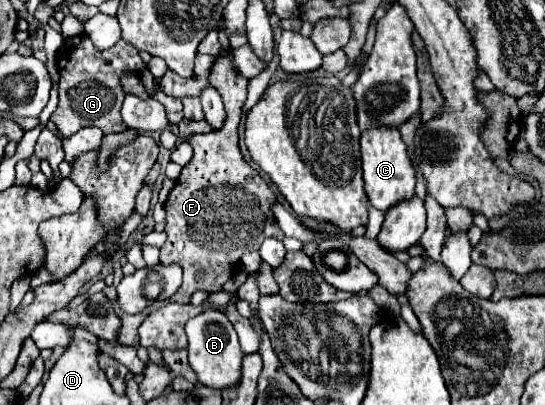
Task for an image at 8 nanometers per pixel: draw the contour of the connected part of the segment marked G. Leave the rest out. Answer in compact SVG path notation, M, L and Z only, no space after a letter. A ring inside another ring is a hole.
M80 34L62 42L56 54L56 64L60 72L60 102L50 120L64 136L72 136L84 126L96 126L104 134L126 130L126 124L120 118L120 108L126 96L120 80L124 74L140 76L140 72L146 68L140 54L132 50L132 46L120 40L110 50L100 52L86 34Z

